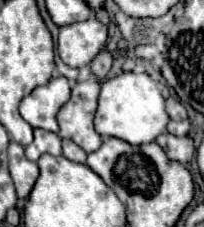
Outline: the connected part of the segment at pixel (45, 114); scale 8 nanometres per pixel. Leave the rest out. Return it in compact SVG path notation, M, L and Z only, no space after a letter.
M54 77L50 83L36 87L20 101L20 115L32 125L46 131L58 131L56 113L70 99L70 85L66 77Z

